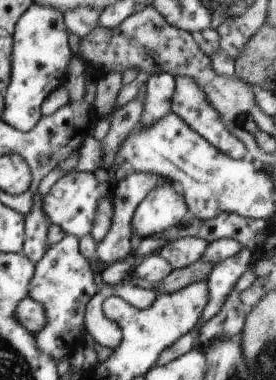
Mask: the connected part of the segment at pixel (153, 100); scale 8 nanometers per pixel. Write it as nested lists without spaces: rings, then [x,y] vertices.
[[[166,73],[153,74],[145,85],[145,102],[139,123],[151,125],[171,111],[174,78]]]

